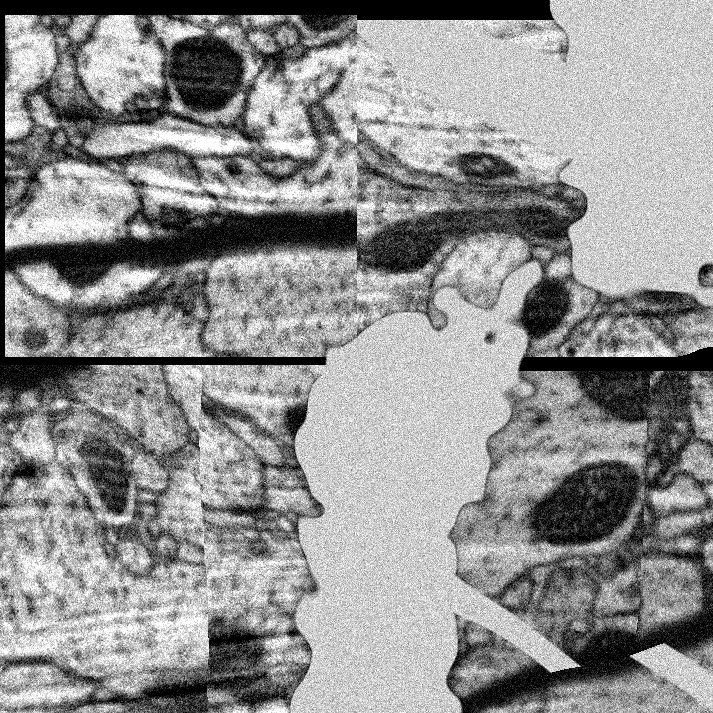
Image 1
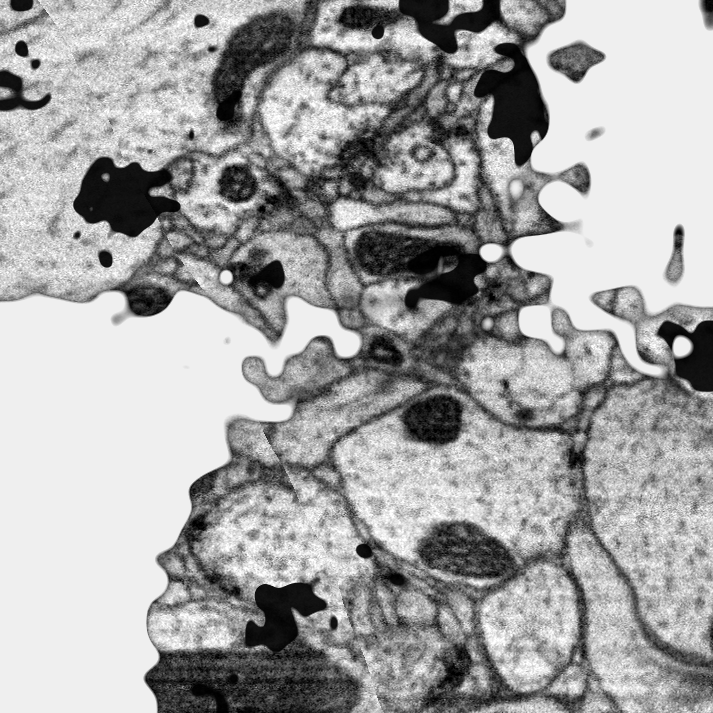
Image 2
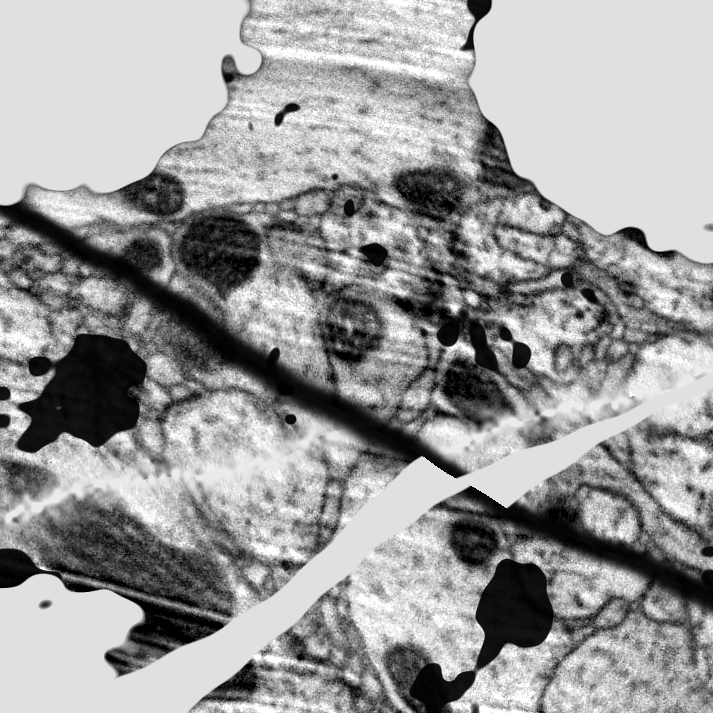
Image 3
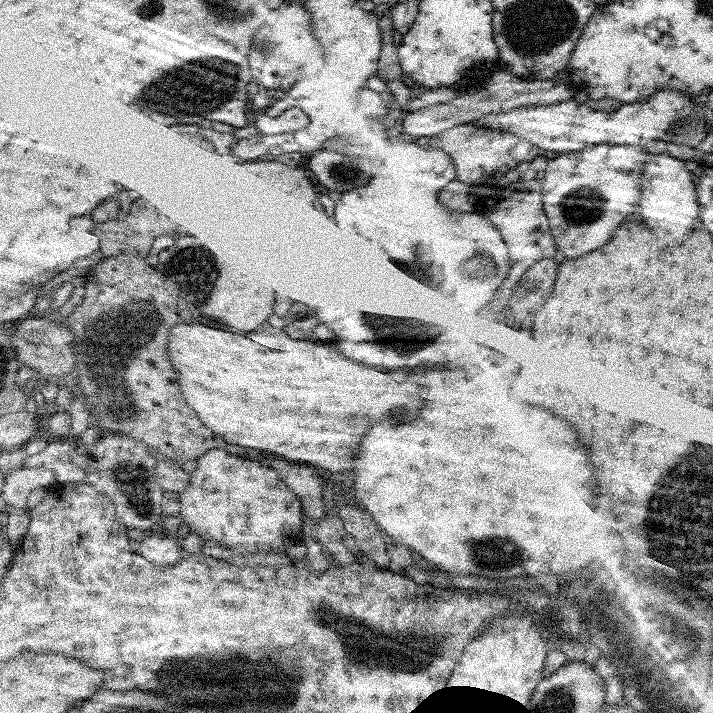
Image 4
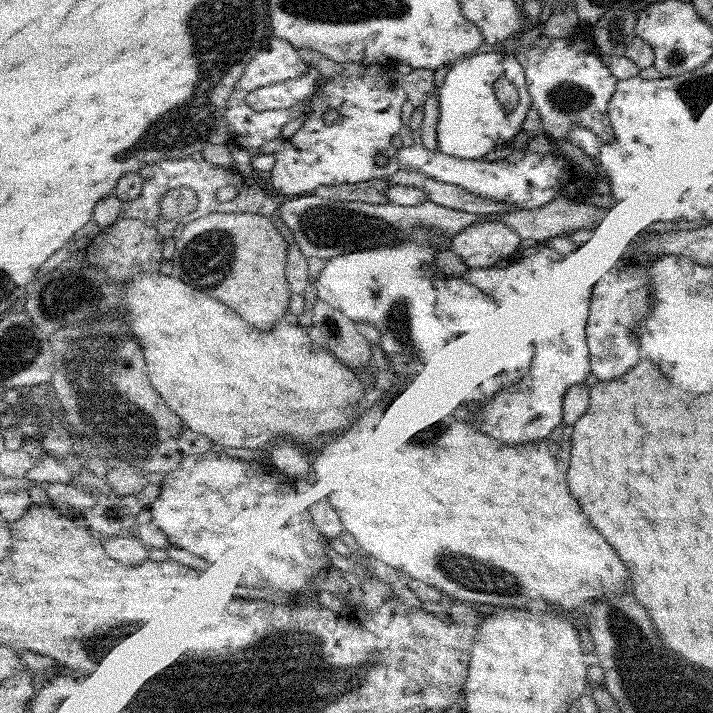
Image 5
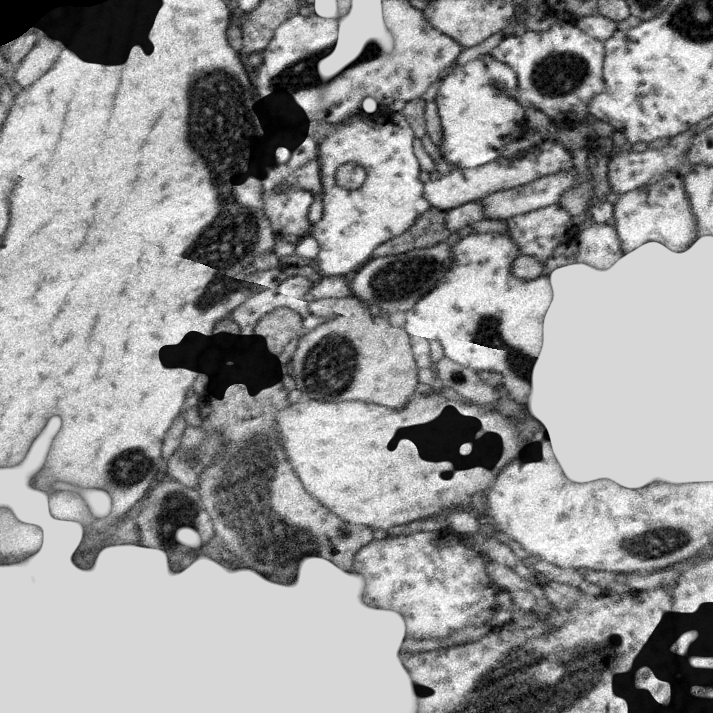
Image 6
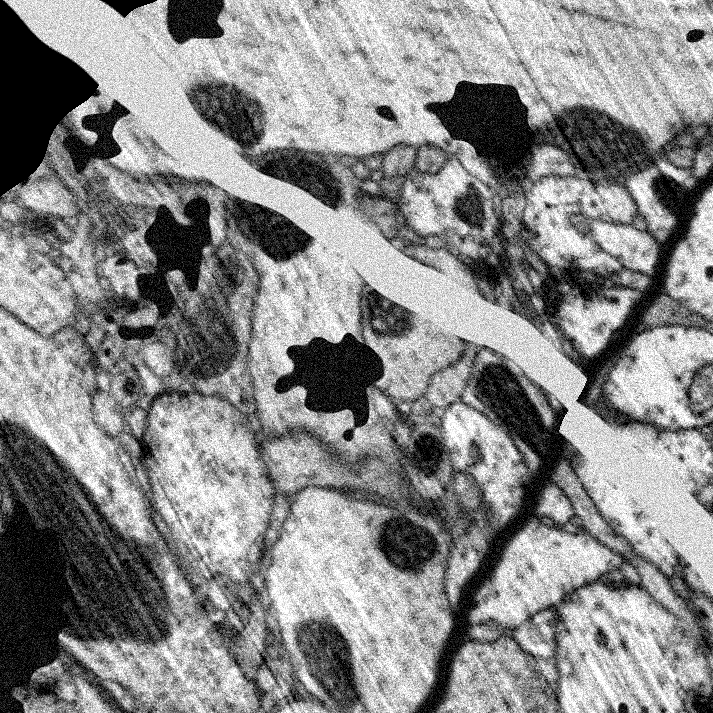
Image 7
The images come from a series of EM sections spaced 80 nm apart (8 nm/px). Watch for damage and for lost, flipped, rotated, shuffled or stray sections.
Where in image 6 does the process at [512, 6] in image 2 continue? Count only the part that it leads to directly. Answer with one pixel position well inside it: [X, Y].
[471, 19]

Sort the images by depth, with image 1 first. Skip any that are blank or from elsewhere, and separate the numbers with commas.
1, 4, 6, 5, 3, 7, 2

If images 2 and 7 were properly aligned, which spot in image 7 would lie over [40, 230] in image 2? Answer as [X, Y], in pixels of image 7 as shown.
[308, 51]

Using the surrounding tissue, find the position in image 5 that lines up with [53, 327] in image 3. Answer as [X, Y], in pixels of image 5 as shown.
[7, 512]

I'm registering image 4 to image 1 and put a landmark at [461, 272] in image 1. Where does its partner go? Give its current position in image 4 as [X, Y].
[472, 679]

